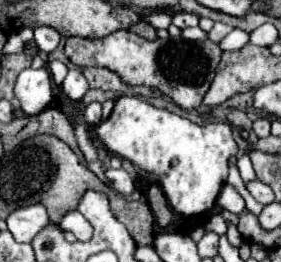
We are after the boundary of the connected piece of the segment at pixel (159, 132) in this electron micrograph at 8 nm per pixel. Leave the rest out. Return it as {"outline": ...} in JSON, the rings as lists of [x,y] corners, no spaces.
{"outline":[[[134,96],[118,98],[110,118],[98,126],[96,134],[112,154],[158,174],[172,210],[182,216],[196,216],[214,206],[216,196],[228,178],[228,162],[238,152],[238,146],[232,138],[232,126],[198,126]]]}

